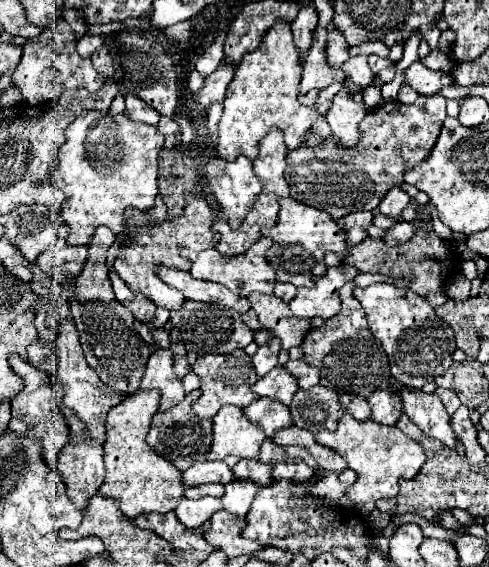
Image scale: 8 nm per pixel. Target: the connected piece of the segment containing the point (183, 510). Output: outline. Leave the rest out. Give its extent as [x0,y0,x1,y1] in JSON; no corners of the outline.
[174,496,222,528]

